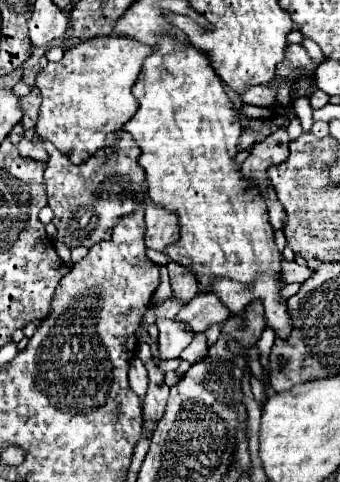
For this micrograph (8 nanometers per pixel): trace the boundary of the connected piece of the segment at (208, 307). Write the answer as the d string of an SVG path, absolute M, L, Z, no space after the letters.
M208 292L208 294L198 294L196 298L192 298L178 312L176 318L184 318L184 322L188 322L188 326L198 334L212 324L224 322L228 316L230 316L230 310L220 302L216 294Z

